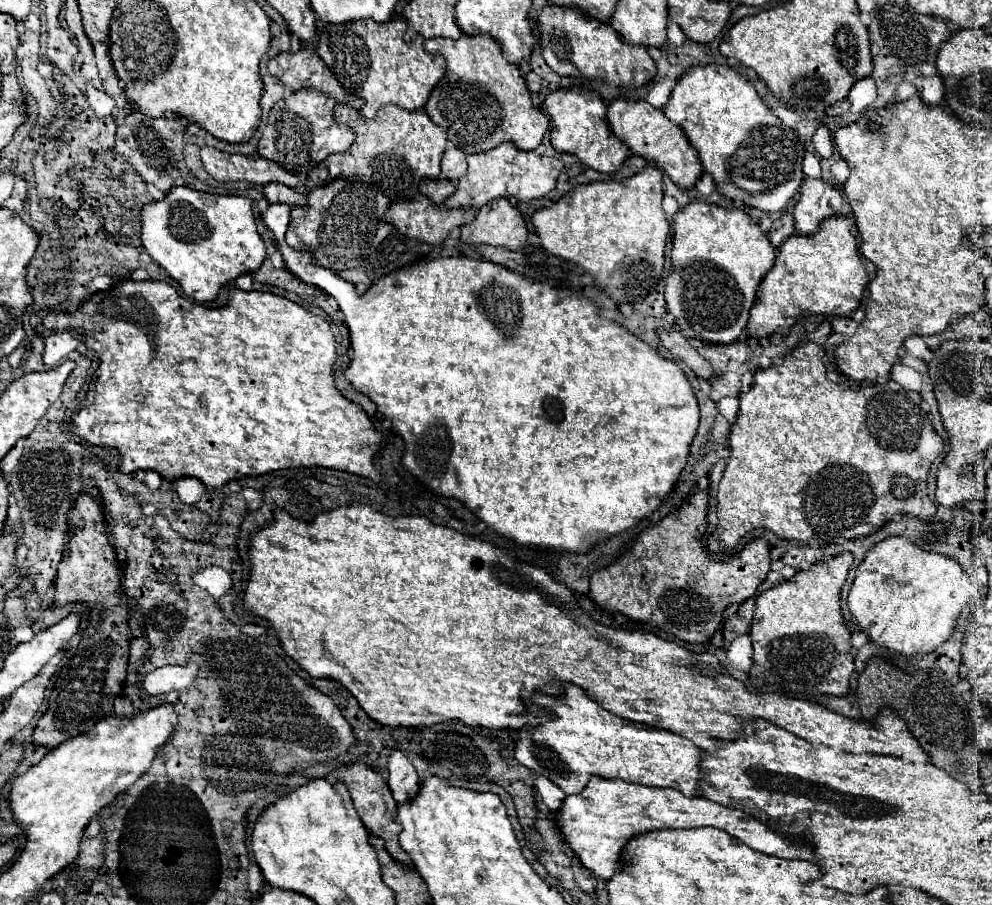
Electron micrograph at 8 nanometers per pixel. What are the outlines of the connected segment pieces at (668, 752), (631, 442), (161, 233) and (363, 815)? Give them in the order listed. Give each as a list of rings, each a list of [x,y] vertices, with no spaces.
[[[566,685],[562,697],[536,693],[534,705],[550,709],[550,719],[540,727],[518,731],[516,759],[534,773],[556,783],[566,795],[580,793],[590,777],[596,775],[602,779],[624,779],[652,787],[672,787],[688,797],[700,797],[698,777],[702,749],[692,741],[616,717],[576,685]]]
[[[272,203],[262,215],[266,227],[272,229],[278,249],[286,261],[286,267],[304,283],[320,287],[324,293],[336,297],[344,321],[350,329],[352,343],[352,363],[346,371],[346,379],[356,391],[364,393],[376,403],[378,411],[392,419],[394,431],[398,431],[406,443],[406,453],[402,457],[404,467],[420,479],[424,485],[434,489],[444,497],[456,497],[472,513],[476,513],[490,529],[504,537],[512,537],[518,545],[544,547],[544,549],[564,549],[564,551],[586,551],[608,537],[634,527],[640,519],[652,515],[664,497],[672,491],[680,471],[686,465],[690,443],[698,429],[698,401],[680,365],[672,359],[662,357],[648,343],[640,341],[622,325],[608,321],[598,315],[594,301],[582,293],[568,287],[552,287],[548,283],[534,281],[520,273],[514,273],[502,265],[486,261],[484,257],[472,259],[466,255],[421,259],[414,264],[402,267],[390,275],[384,275],[378,283],[358,295],[354,285],[338,277],[336,273],[320,267],[310,251],[296,251],[284,241],[284,233],[290,223],[290,205]]]
[[[174,187],[164,201],[142,209],[142,245],[198,303],[216,301],[222,287],[230,287],[240,275],[256,273],[266,261],[266,245],[256,231],[252,199],[210,195],[188,187]]]
[[[360,759],[360,761],[352,763],[352,765],[346,765],[346,767],[340,767],[340,769],[332,771],[326,779],[328,779],[330,783],[340,781],[340,783],[346,785],[346,789],[348,789],[352,801],[354,801],[354,807],[356,807],[362,823],[366,825],[366,829],[368,829],[372,835],[384,839],[384,847],[386,847],[386,851],[392,855],[392,859],[396,859],[396,861],[400,861],[400,863],[404,863],[404,865],[408,865],[408,867],[414,869],[412,859],[406,855],[406,851],[404,851],[404,849],[400,847],[400,843],[398,843],[398,835],[400,835],[400,831],[402,831],[402,825],[396,823],[396,803],[394,803],[394,799],[392,799],[392,791],[388,789],[384,777],[382,777],[378,771],[372,771],[372,769],[366,765],[364,759]]]

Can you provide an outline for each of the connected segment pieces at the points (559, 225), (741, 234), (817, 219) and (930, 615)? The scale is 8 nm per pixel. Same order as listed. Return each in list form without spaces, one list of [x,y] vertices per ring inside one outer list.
[[[644,167],[638,175],[624,181],[594,181],[578,185],[560,197],[552,207],[532,215],[542,247],[556,257],[568,259],[594,275],[616,303],[644,297],[662,277],[664,245],[670,223],[662,209],[662,173]]]
[[[690,201],[674,217],[674,239],[672,239],[672,271],[664,283],[664,299],[668,311],[674,315],[686,337],[702,343],[732,343],[738,339],[748,323],[748,311],[756,301],[756,287],[764,273],[774,265],[776,249],[770,245],[768,235],[752,221],[742,209],[724,209],[706,201]]]
[[[804,177],[800,185],[800,199],[794,205],[796,233],[810,235],[826,217],[838,215],[844,193],[834,187],[836,185],[830,185],[824,179]]]
[[[888,537],[876,543],[868,551],[864,561],[858,565],[848,595],[848,609],[854,615],[854,621],[858,623],[860,631],[870,635],[870,641],[904,657],[924,655],[928,651],[934,651],[940,643],[944,643],[952,635],[956,627],[956,619],[962,607],[970,599],[970,587],[972,581],[956,559],[948,555],[924,551],[906,537]]]

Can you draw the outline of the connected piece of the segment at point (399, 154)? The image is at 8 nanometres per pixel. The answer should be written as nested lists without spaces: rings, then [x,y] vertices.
[[[338,103],[334,107],[334,119],[338,123],[350,125],[356,131],[356,139],[346,153],[334,153],[326,159],[332,179],[366,175],[372,179],[372,183],[378,185],[380,191],[384,191],[384,195],[388,195],[392,203],[398,203],[412,199],[418,193],[422,179],[440,177],[440,161],[446,149],[446,135],[436,123],[432,123],[424,109],[406,111],[396,105],[382,105],[374,119],[364,121],[356,109]]]

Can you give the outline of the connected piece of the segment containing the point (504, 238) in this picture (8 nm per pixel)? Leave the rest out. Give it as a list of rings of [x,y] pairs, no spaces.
[[[494,199],[478,209],[472,223],[462,227],[464,243],[486,243],[520,251],[526,245],[528,229],[520,211],[508,199]]]

